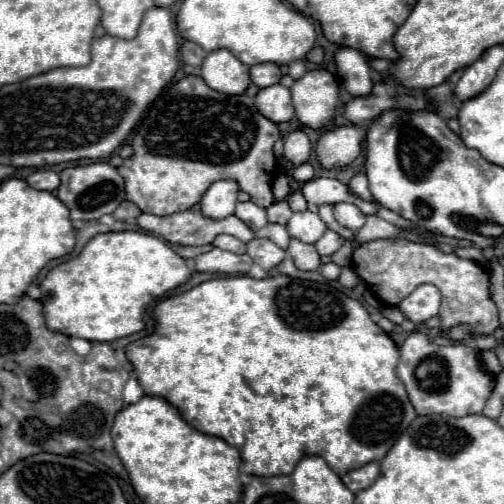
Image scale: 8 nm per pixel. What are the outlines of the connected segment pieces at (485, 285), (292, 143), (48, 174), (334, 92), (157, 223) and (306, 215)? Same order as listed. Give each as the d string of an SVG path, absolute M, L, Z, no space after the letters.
M379 239L361 245L353 253L355 273L375 291L375 295L385 305L401 303L415 287L421 283L433 283L443 295L441 303L441 331L447 331L453 325L469 323L475 327L475 333L489 335L499 327L497 305L489 295L489 275L475 261L461 259L455 253L443 253L433 245L411 243L407 239Z
M291 131L285 137L285 159L291 161L295 167L305 163L311 155L311 141L305 135L305 131Z
M39 169L27 177L27 183L33 185L33 189L43 189L43 191L55 191L59 185L59 175L51 169Z
M307 71L295 81L291 95L301 125L321 131L335 121L339 85L329 71Z
M187 209L187 211L179 211L167 217L157 217L157 215L147 215L143 213L141 217L137 217L137 225L153 235L161 235L165 241L169 243L179 243L179 245L207 245L213 241L213 237L217 237L219 233L229 233L241 241L253 241L257 237L261 237L261 231L255 231L251 227L247 227L241 219L237 219L235 215L229 215L225 219L211 219L207 215L203 215L199 209Z
M301 211L301 213L293 213L293 217L289 219L289 225L287 225L287 231L291 237L295 237L303 243L315 243L327 231L327 225L319 217L319 213Z

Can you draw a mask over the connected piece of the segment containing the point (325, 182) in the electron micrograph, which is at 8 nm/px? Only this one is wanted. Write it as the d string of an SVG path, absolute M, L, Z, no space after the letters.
M315 177L303 183L301 193L307 199L307 203L313 203L313 205L335 205L341 201L353 201L353 203L357 201L357 205L363 203L361 199L355 199L349 193L347 185L343 185L333 177Z

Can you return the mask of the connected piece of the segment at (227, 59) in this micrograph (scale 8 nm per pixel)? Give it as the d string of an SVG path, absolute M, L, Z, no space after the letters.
M219 49L211 51L201 67L203 81L225 95L241 95L249 81L249 67L241 63L231 51Z

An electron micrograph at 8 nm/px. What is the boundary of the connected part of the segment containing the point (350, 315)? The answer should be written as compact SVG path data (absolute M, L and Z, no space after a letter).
M249 275L217 277L181 295L163 299L155 307L155 319L157 319L155 333L127 345L127 359L133 363L137 379L141 381L147 395L163 395L167 401L173 401L173 405L177 405L177 409L185 413L185 419L189 421L189 425L193 425L201 433L221 437L229 445L237 447L243 459L241 463L243 473L257 475L257 477L289 475L295 469L297 461L305 453L309 453L309 455L323 457L337 475L345 475L371 461L381 461L385 453L393 447L397 437L401 437L401 433L417 417L407 397L403 381L397 379L395 375L395 367L399 363L399 349L393 343L393 339L369 317L367 309L357 299L347 297L345 293L337 291L335 287L327 283L303 281L303 279L293 279L287 275L275 275L275 277L265 277L265 279L253 279Z

